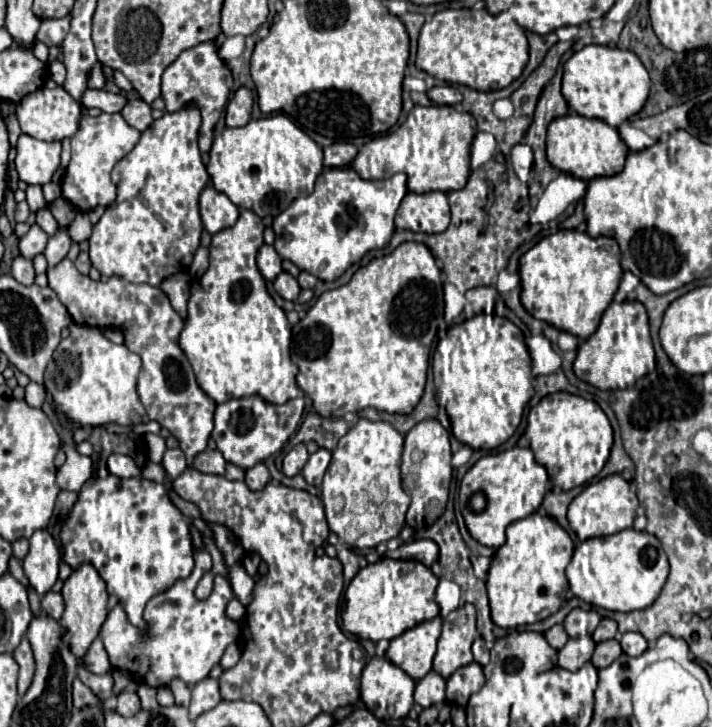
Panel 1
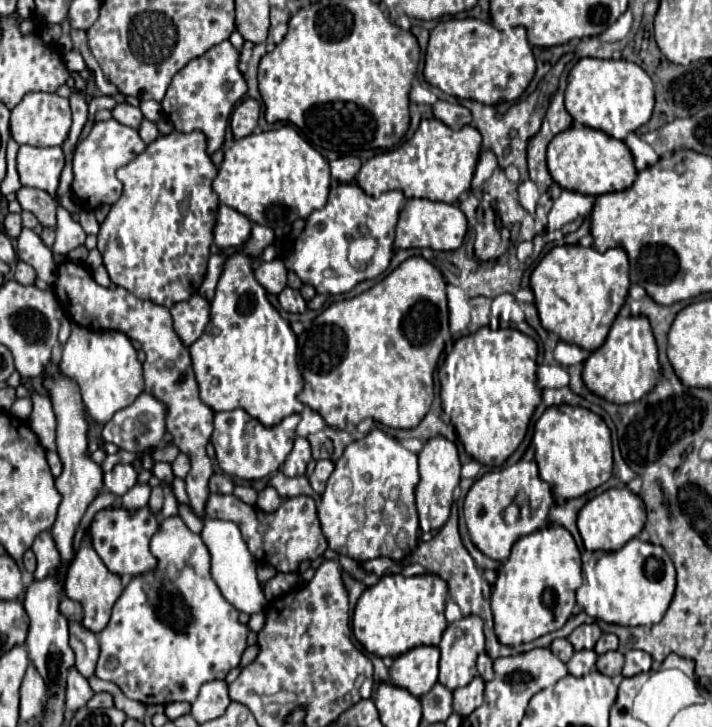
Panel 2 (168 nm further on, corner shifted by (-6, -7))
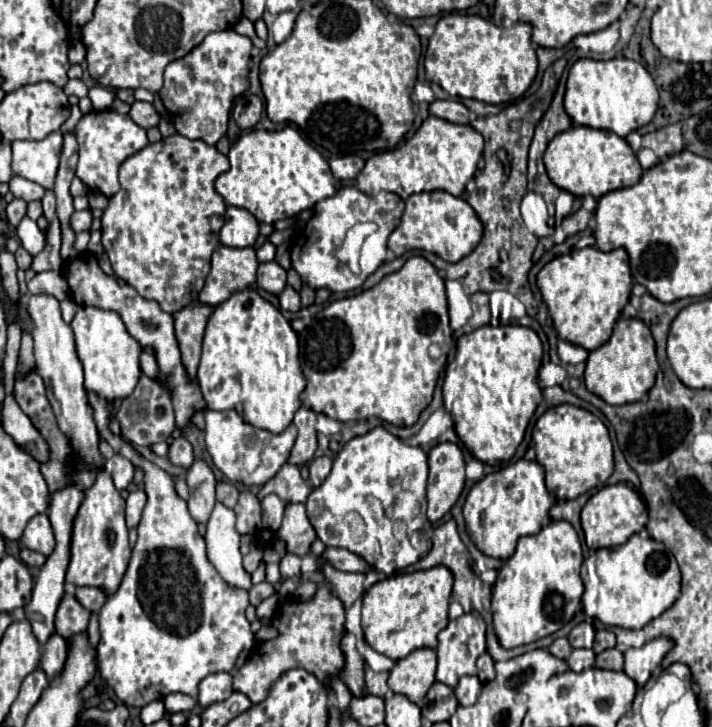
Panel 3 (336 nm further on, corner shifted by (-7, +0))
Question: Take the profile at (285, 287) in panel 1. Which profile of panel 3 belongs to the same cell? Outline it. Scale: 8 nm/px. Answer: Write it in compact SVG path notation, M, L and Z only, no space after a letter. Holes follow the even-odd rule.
M287 286L281 296L279 296L279 302L281 302L281 310L289 310L289 312L299 312L301 310L301 300L299 300L299 294Z

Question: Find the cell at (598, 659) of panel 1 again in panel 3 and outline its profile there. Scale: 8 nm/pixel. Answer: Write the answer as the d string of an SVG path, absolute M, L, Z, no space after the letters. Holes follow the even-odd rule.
M609 648L597 656L597 668L609 668L609 670L623 670L623 654L617 648Z

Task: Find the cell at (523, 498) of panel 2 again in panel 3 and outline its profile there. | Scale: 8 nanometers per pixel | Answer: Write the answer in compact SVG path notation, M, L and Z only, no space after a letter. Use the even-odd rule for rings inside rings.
M519 460L503 472L487 474L469 490L463 506L467 532L485 556L507 560L515 552L515 542L521 536L531 536L541 530L553 504L551 498L545 488L543 466Z

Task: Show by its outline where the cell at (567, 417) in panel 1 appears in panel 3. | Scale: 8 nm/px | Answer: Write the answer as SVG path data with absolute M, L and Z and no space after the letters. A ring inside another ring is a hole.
M561 404L549 408L535 424L533 442L537 462L545 468L547 490L563 500L573 500L587 490L601 486L613 474L613 446L605 424L591 412Z

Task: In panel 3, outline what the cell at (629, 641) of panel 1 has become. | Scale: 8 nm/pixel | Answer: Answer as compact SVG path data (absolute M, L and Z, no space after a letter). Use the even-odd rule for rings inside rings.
M655 638L641 648L629 648L625 652L625 674L635 680L637 686L645 686L647 680L659 670L661 660L673 648L671 638Z

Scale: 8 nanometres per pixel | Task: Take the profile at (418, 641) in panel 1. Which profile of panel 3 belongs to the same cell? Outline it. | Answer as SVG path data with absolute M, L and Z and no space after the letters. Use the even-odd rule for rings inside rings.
M431 648L413 650L407 658L395 662L395 668L389 674L389 688L395 694L407 696L411 702L421 704L427 690L435 682L437 656Z

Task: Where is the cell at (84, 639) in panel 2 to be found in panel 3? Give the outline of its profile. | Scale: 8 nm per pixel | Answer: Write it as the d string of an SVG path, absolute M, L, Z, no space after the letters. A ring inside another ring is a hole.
M65 592L65 596L59 602L57 614L55 614L55 630L63 638L71 638L75 634L81 634L87 630L89 622L89 610L85 610L73 592Z

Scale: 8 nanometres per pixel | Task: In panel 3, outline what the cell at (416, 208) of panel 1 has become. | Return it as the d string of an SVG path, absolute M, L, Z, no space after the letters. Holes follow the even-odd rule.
M433 190L433 192L411 194L405 200L401 222L389 236L389 248L397 258L411 250L427 250L437 254L445 262L459 262L461 258L473 252L473 248L481 242L481 236L483 236L483 224L477 218L475 210L463 198L447 194L443 190ZM449 218L457 222L451 224Z

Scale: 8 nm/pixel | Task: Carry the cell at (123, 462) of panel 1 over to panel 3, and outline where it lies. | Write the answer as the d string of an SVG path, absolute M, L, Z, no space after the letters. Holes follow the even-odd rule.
M115 454L115 456L106 460L104 468L110 472L117 490L125 490L131 484L133 474L135 474L135 466L127 458L123 458L121 454Z

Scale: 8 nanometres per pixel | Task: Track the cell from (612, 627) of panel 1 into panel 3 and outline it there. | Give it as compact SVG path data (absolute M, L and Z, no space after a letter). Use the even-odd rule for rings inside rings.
M609 630L597 632L595 644L593 644L593 652L595 652L595 654L599 654L599 652L603 652L603 650L607 650L607 648L613 648L613 646L615 646L615 634L613 634L613 632L609 632Z

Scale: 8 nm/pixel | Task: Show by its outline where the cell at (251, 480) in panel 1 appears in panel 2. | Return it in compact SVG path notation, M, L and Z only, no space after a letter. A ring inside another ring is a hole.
M266 485L262 491L258 491L258 499L256 499L256 505L266 511L266 513L272 513L280 507L282 503L282 497L278 495L278 491L272 487L272 485Z

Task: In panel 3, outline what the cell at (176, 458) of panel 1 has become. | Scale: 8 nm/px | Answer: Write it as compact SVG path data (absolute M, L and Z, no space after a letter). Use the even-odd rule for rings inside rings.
M177 436L177 438L171 442L171 446L169 446L167 458L169 458L175 466L189 468L189 466L193 464L193 460L195 460L195 458L193 458L193 448L191 448L189 440L183 438L183 436Z

